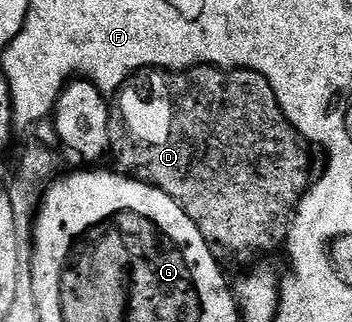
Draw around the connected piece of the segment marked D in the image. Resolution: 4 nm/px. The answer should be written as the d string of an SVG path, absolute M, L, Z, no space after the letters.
M203 66L201 68L188 68L185 70L167 70L165 68L143 68L141 72L135 72L129 80L122 86L121 92L117 93L116 103L113 105L110 114L110 152L119 169L125 175L134 177L135 180L142 180L146 184L156 186L160 190L164 190L164 194L168 194L178 205L184 210L184 214L188 214L188 218L192 218L192 222L196 222L196 226L200 230L200 234L204 234L204 238L210 241L211 245L217 246L219 249L227 248L230 252L235 252L238 256L243 256L244 259L250 260L253 256L262 256L265 252L274 252L283 247L286 242L286 235L290 233L290 226L294 219L294 214L298 210L298 203L304 198L304 194L309 192L312 183L312 175L310 176L310 152L301 136L298 135L296 129L292 126L292 122L288 122L288 118L284 114L284 110L280 110L280 101L276 98L274 87L268 82L268 78L264 78L264 74L253 72L241 66L231 67L229 70L225 68L216 68L213 66Z

